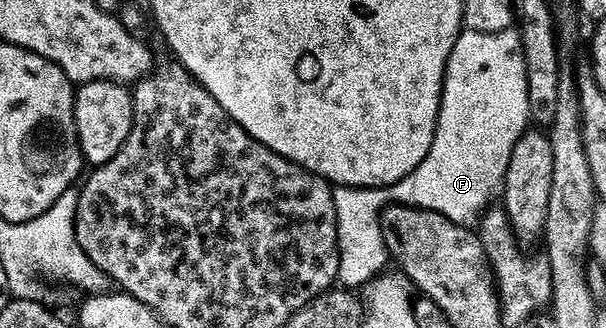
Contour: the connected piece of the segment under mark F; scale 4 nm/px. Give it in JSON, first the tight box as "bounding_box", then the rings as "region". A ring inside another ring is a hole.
{"bounding_box":[332,28,529,288],"region":[[[512,28],[502,30],[501,32],[477,32],[476,30],[464,29],[457,41],[451,43],[451,51],[445,60],[446,68],[443,73],[443,92],[441,94],[441,104],[437,107],[435,115],[435,135],[433,136],[433,144],[427,147],[427,155],[425,160],[421,160],[417,164],[417,168],[413,168],[409,172],[409,176],[405,176],[401,180],[397,180],[388,186],[335,186],[332,189],[333,204],[335,205],[335,215],[337,216],[337,244],[339,245],[339,263],[337,264],[337,282],[343,288],[359,288],[366,287],[372,278],[379,277],[384,273],[385,267],[388,265],[389,255],[387,253],[387,245],[381,236],[381,224],[379,223],[379,213],[389,205],[396,206],[416,206],[422,210],[432,210],[441,216],[445,216],[454,222],[462,222],[471,224],[482,215],[487,209],[491,198],[496,197],[497,191],[503,185],[503,177],[505,176],[505,168],[509,168],[509,152],[513,152],[513,144],[517,144],[517,140],[521,137],[524,130],[529,126],[529,113],[527,110],[527,81],[525,80],[525,56],[523,55],[523,45],[519,39],[518,29]]]}

